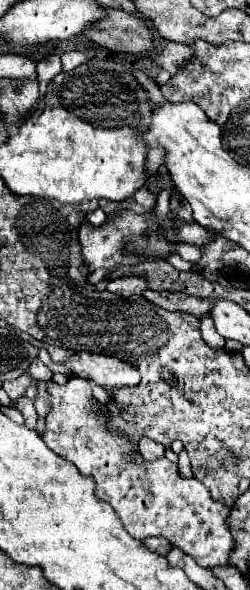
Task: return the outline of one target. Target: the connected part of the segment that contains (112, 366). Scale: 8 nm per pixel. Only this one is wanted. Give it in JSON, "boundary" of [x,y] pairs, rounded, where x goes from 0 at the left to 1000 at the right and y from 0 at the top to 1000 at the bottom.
{"boundary":[[[304,597],[272,607],[272,614],[256,614],[256,620],[296,634],[408,654],[424,664],[560,651],[560,631],[528,617],[488,614],[456,603]]]}

